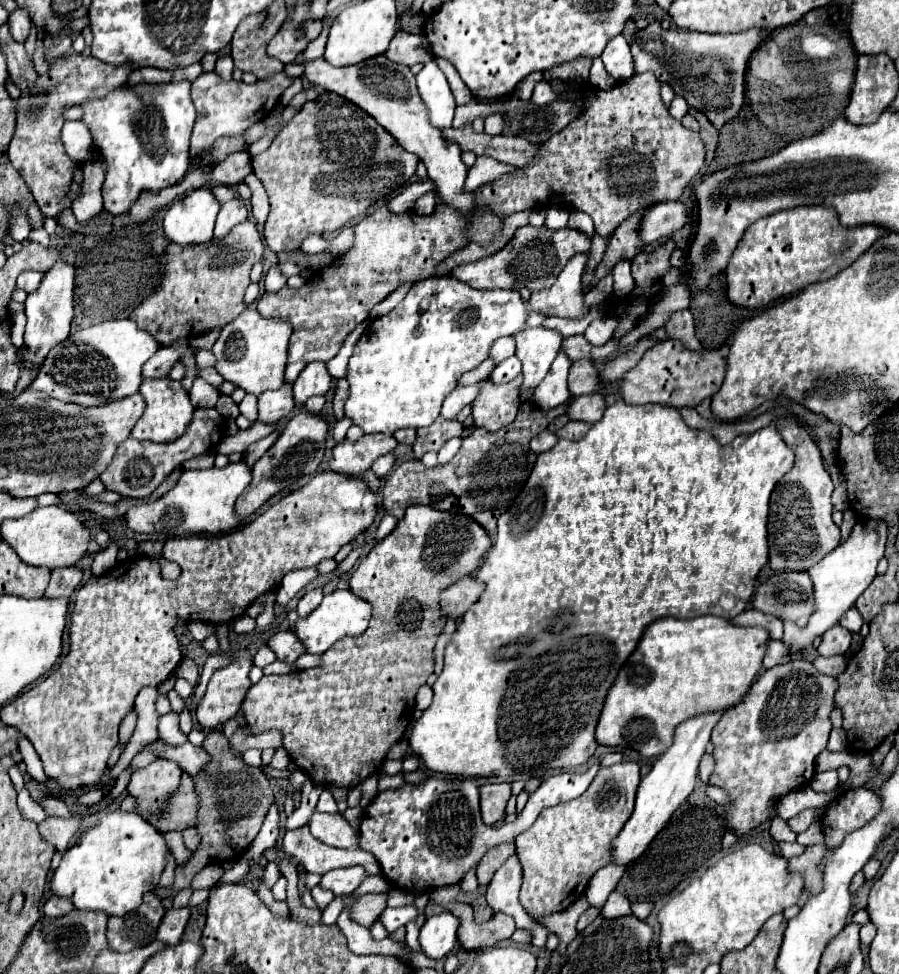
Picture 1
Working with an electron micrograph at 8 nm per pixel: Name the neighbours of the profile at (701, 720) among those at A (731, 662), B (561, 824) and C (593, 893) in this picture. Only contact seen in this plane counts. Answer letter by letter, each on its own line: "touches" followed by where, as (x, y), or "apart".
A: touches (684, 721)
B: touches (626, 821)
C: touches (619, 863)

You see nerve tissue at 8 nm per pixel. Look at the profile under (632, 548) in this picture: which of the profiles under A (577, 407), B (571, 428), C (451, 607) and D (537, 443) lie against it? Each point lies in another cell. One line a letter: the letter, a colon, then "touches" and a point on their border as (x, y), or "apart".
A: touches (601, 417)
B: touches (576, 439)
C: touches (479, 596)
D: touches (549, 448)

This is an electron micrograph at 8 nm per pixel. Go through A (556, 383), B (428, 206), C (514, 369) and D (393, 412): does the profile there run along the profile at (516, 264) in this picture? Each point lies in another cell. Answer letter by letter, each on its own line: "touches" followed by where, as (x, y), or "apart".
A: apart
B: apart
C: apart
D: touches (480, 288)

